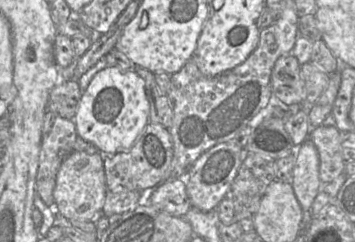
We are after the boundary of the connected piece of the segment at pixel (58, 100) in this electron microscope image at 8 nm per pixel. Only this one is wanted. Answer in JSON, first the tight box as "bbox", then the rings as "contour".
{"bbox":[48,79,82,120],"contour":[[[61,79],[50,92],[48,110],[57,116],[73,120],[82,93],[77,79]]]}

